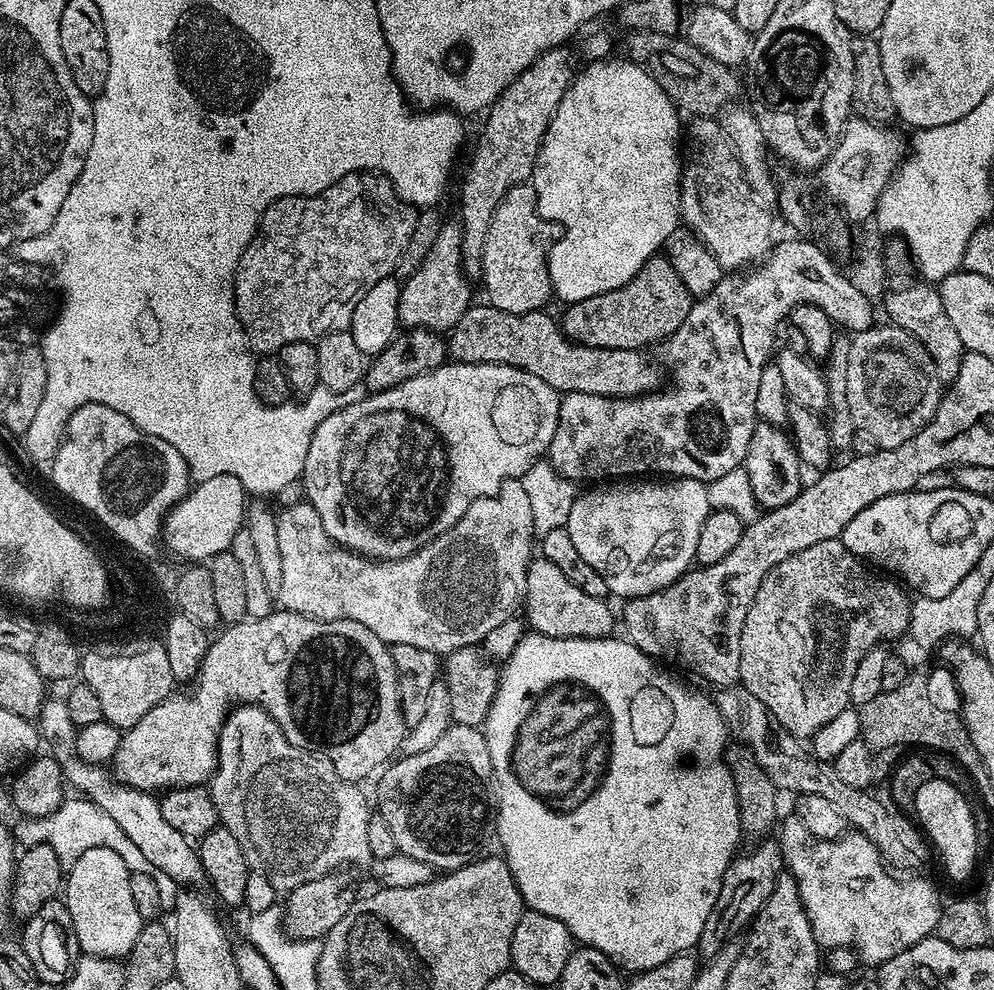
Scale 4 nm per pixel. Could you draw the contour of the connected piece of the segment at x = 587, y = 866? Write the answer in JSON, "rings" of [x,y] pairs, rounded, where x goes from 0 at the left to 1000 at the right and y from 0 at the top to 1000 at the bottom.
{"rings":[[[532,637],[502,676],[497,709],[489,721],[485,738],[489,758],[493,758],[497,789],[497,844],[499,840],[507,856],[505,868],[513,875],[528,914],[536,921],[561,927],[561,931],[573,939],[576,951],[589,958],[606,960],[606,964],[617,970],[621,978],[639,984],[666,976],[666,972],[675,966],[703,955],[706,935],[710,935],[710,927],[714,927],[714,919],[718,919],[722,911],[726,887],[745,856],[746,841],[738,786],[728,769],[728,757],[733,751],[734,740],[720,716],[719,706],[715,702],[695,699],[690,692],[671,683],[661,668],[639,655],[631,644],[620,645],[619,641],[553,644],[543,638]]]}

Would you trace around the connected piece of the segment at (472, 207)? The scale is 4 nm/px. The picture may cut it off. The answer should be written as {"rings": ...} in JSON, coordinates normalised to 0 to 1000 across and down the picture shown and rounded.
{"rings":[[[564,46],[545,55],[490,110],[486,118],[488,129],[475,154],[475,163],[471,166],[471,176],[463,192],[463,219],[461,225],[467,247],[467,274],[472,280],[484,278],[483,266],[487,260],[487,241],[493,232],[493,220],[501,204],[513,192],[522,186],[532,185],[535,170],[541,160],[545,139],[555,122],[565,95],[575,86],[577,68],[575,57],[570,47]]]}

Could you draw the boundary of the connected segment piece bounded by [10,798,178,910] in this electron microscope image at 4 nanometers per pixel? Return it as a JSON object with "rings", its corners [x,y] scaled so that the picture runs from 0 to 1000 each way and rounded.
{"rings":[[[65,806],[58,814],[58,818],[54,818],[49,824],[17,827],[17,832],[13,831],[10,836],[15,852],[20,855],[29,853],[50,855],[50,859],[54,859],[54,863],[58,863],[60,873],[66,879],[72,877],[74,871],[78,871],[78,867],[82,867],[82,863],[87,863],[87,859],[96,857],[115,859],[127,871],[130,881],[151,883],[151,887],[155,887],[156,893],[159,894],[163,915],[167,919],[176,918],[179,894],[175,891],[175,887],[171,887],[171,883],[159,879],[159,875],[153,874],[147,867],[147,863],[143,863],[143,859],[139,859],[139,855],[135,855],[135,851],[131,851],[131,846],[127,846],[127,842],[119,834],[119,830],[115,830],[115,826],[111,826],[111,822],[103,819],[94,808],[75,807]]]}

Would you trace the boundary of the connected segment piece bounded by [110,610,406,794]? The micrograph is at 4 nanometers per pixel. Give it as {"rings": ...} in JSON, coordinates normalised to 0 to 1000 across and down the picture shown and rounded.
{"rings":[[[275,616],[271,622],[265,622],[259,626],[243,625],[238,630],[228,631],[224,636],[226,638],[218,646],[216,643],[210,649],[201,675],[192,688],[193,696],[190,699],[178,698],[168,703],[162,711],[155,713],[155,717],[151,717],[151,721],[147,721],[147,725],[143,725],[143,729],[139,729],[122,742],[119,758],[111,770],[112,779],[121,791],[154,802],[164,801],[171,796],[196,796],[208,793],[213,787],[214,780],[217,779],[217,751],[221,747],[221,735],[225,732],[225,726],[229,724],[231,716],[240,711],[258,711],[269,717],[276,725],[276,729],[280,729],[286,744],[296,749],[296,754],[310,756],[313,760],[321,760],[323,764],[332,766],[340,782],[344,782],[344,786],[355,790],[366,790],[373,780],[381,781],[402,760],[402,752],[408,742],[408,732],[400,705],[400,681],[396,673],[393,654],[387,651],[384,644],[380,644],[376,636],[368,636],[364,628],[355,626],[311,626],[309,622],[299,618],[285,616]]]}

